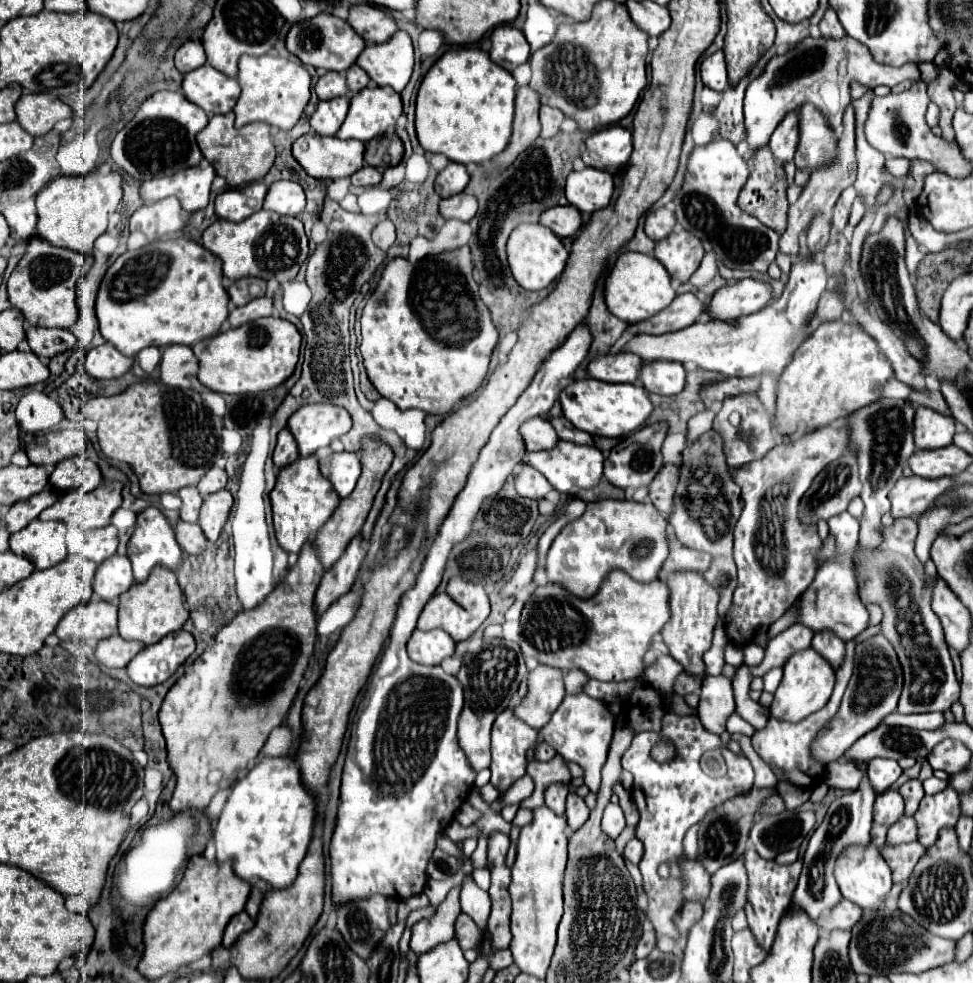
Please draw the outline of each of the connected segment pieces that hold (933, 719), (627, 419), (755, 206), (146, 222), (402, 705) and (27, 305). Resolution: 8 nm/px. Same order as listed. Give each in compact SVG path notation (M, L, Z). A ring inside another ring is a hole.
M890 713L890 717L884 719L888 725L904 725L910 729L940 729L946 719L942 713L920 713L920 715L902 715L902 713Z
M580 379L572 381L560 393L560 405L564 417L578 429L590 435L602 437L628 437L646 425L646 419L652 415L654 405L646 389L638 383L602 383L598 379Z
M758 149L758 153L754 153L754 157L752 157L752 171L750 171L750 177L738 197L738 205L742 207L742 211L760 219L766 227L776 229L778 233L784 233L786 211L788 211L786 189L788 189L788 183L786 183L784 169L776 165L776 159L772 157L770 149Z
M166 197L158 203L140 207L130 217L130 231L142 231L148 241L160 241L172 237L172 233L184 229L188 215L184 213L176 197Z
M582 321L570 335L568 339L554 349L554 353L542 363L540 371L528 385L528 389L518 397L518 401L512 405L512 409L500 419L496 429L490 435L490 441L484 445L480 451L476 463L470 469L466 487L458 493L454 499L454 505L440 525L428 555L422 563L422 569L416 577L416 583L412 589L408 589L396 611L394 625L390 629L390 641L386 651L382 653L382 659L372 673L370 683L366 685L366 691L356 707L354 723L352 723L352 733L348 741L348 753L346 753L346 763L342 771L342 787L340 787L340 807L338 807L338 823L332 835L330 843L330 861L332 861L332 899L334 903L346 903L352 899L360 897L370 897L372 893L380 893L384 897L396 897L396 899L408 899L412 895L422 893L424 889L424 873L426 873L426 863L432 857L432 851L436 849L436 837L442 829L446 829L454 817L454 813L460 809L460 805L466 801L472 785L474 785L474 771L468 765L466 755L460 751L458 741L456 741L456 721L464 705L464 695L462 695L462 685L458 683L456 677L444 673L440 665L420 665L414 663L408 653L406 653L406 643L416 629L416 621L420 611L424 609L426 601L434 595L438 589L446 561L454 545L466 541L470 533L474 531L474 519L478 511L482 509L484 501L492 495L496 495L506 479L512 475L512 467L522 461L526 453L526 445L520 435L520 425L532 417L542 417L546 415L554 401L558 399L558 385L562 379L570 379L574 371L580 367L580 363L586 359L588 349L592 345L592 333L586 321Z
M34 235L26 243L26 253L8 279L8 297L12 307L20 309L30 325L70 329L76 319L76 281L90 271L92 259L92 253L58 249Z

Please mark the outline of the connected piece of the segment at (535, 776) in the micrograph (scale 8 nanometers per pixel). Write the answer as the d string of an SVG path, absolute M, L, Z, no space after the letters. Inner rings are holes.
M556 755L550 761L532 761L528 763L526 773L534 781L534 791L528 799L520 803L522 809L534 809L538 805L544 805L544 789L554 781L570 781L570 773L566 769L566 761Z

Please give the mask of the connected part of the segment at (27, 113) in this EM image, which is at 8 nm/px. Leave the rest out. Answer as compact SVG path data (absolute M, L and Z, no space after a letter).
M48 93L22 95L16 105L16 121L32 135L46 135L60 119L72 115L72 109Z

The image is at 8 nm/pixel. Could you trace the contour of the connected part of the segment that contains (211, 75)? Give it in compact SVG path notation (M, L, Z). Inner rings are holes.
M208 63L184 75L182 91L188 101L202 107L208 115L232 111L240 97L238 81Z

